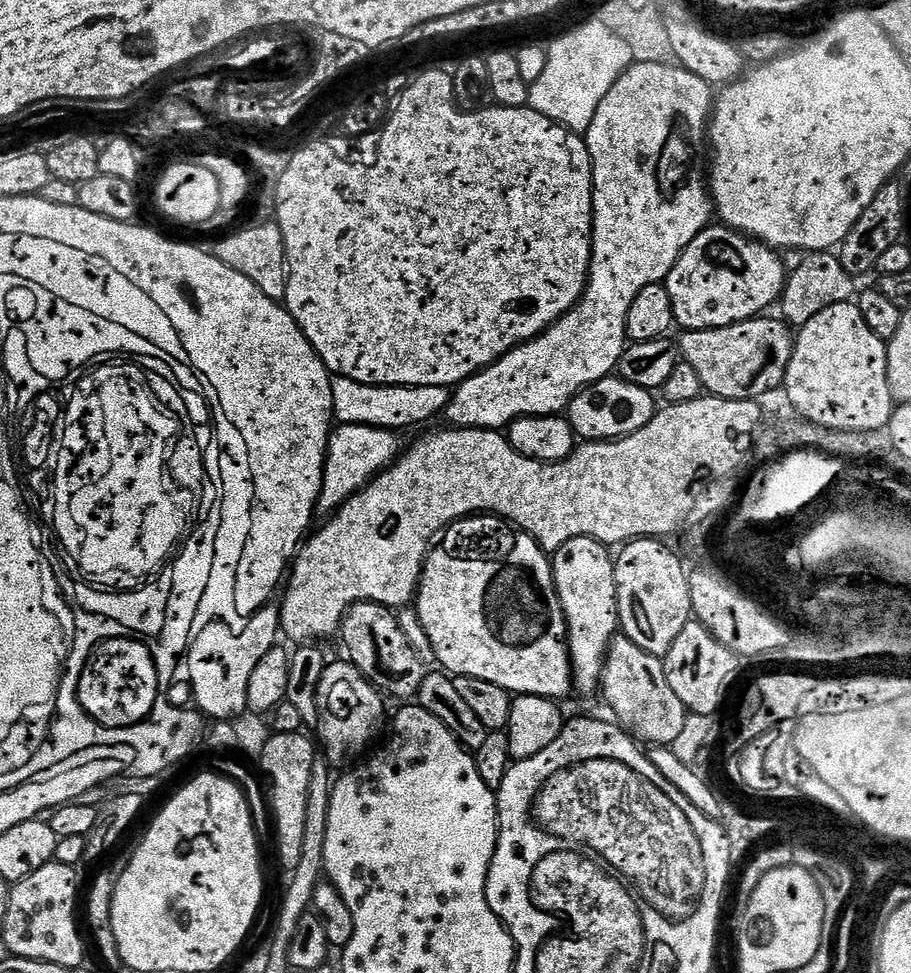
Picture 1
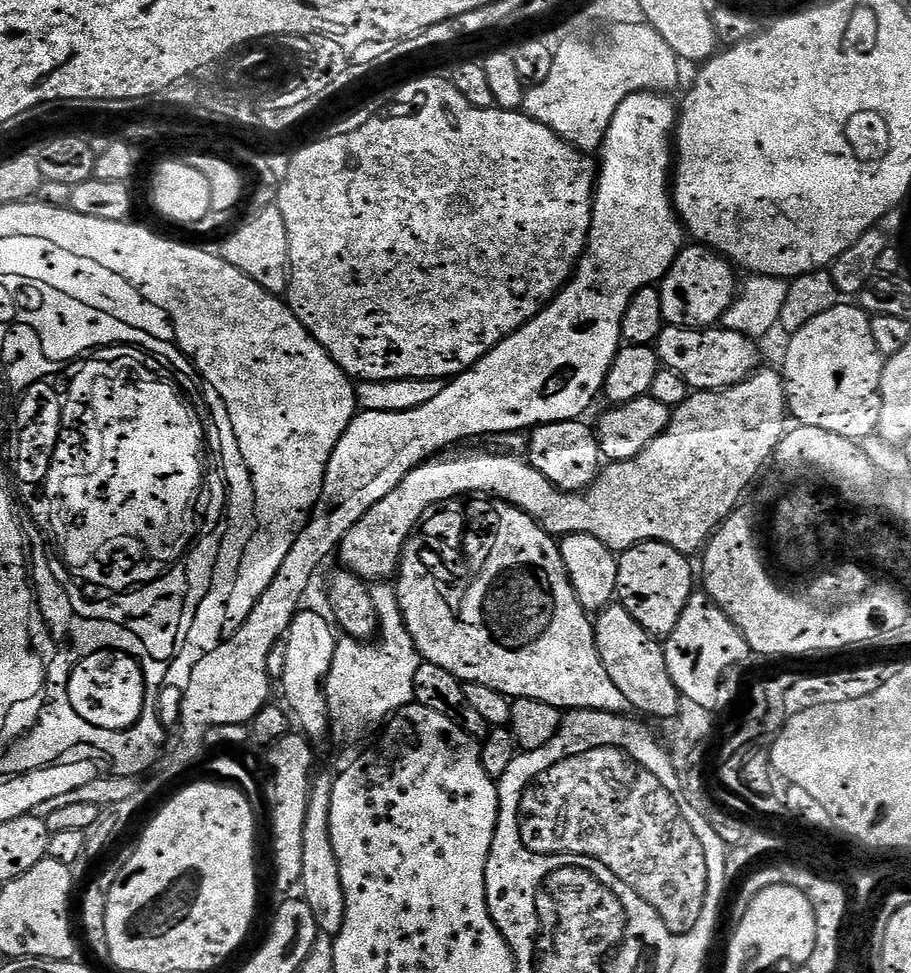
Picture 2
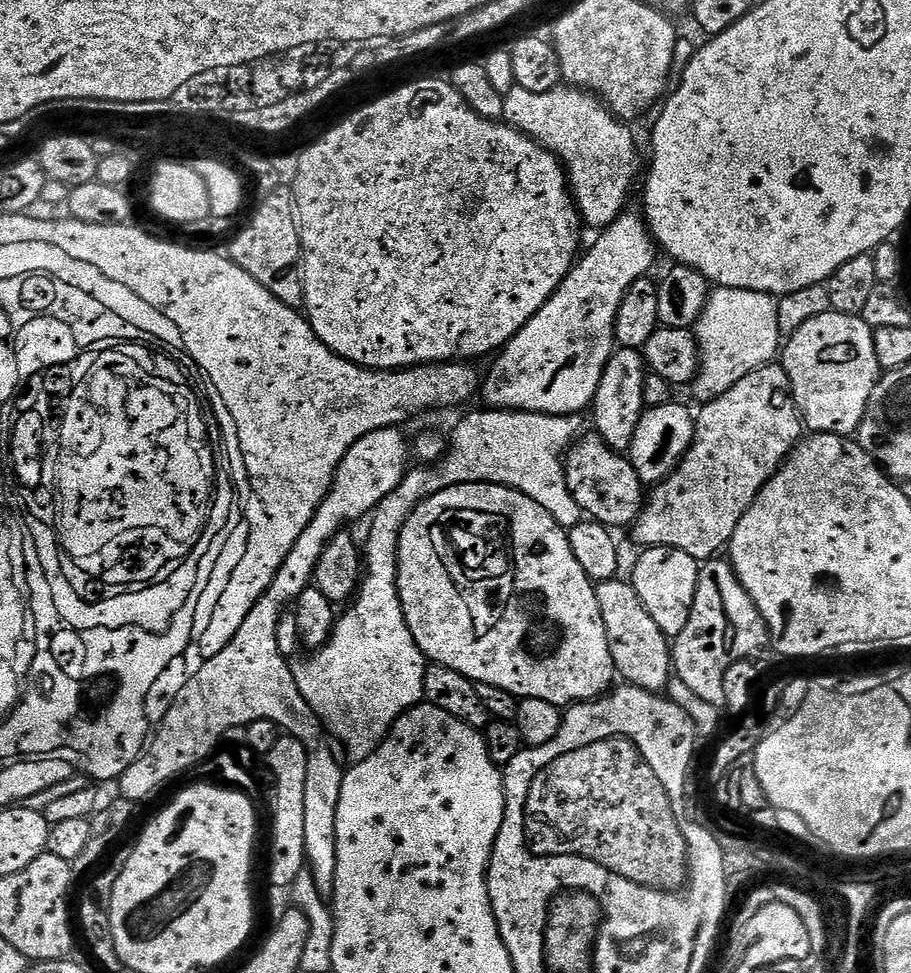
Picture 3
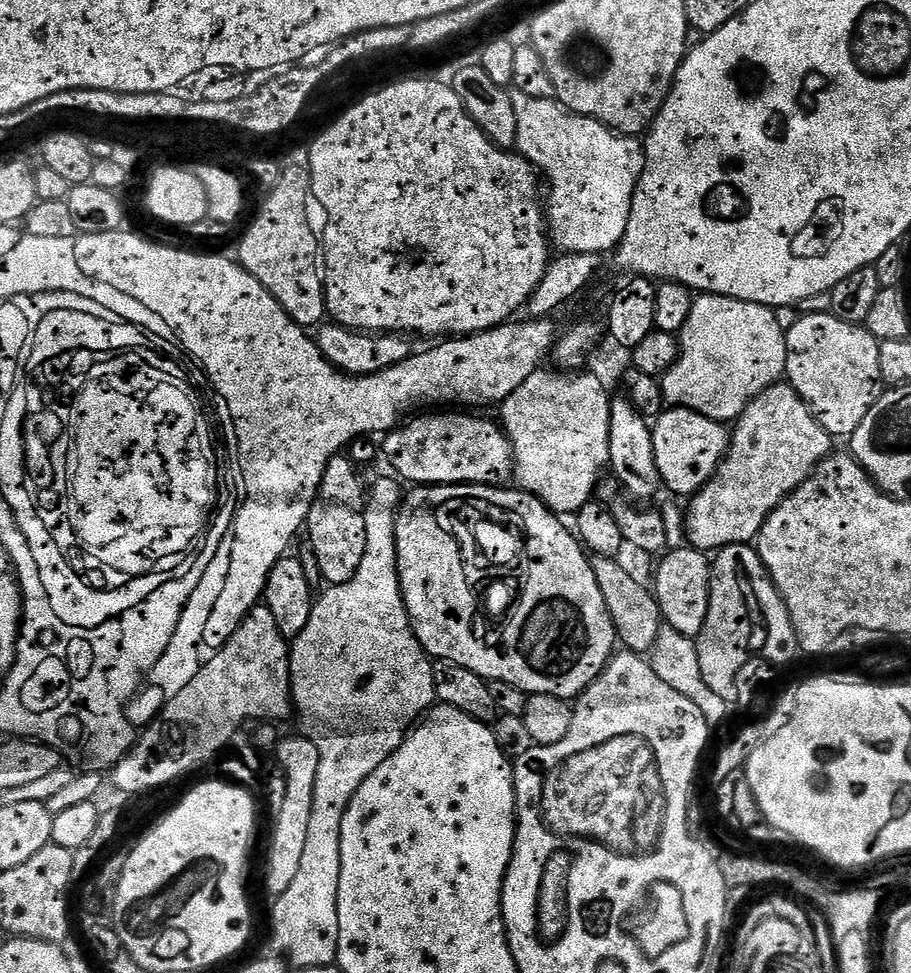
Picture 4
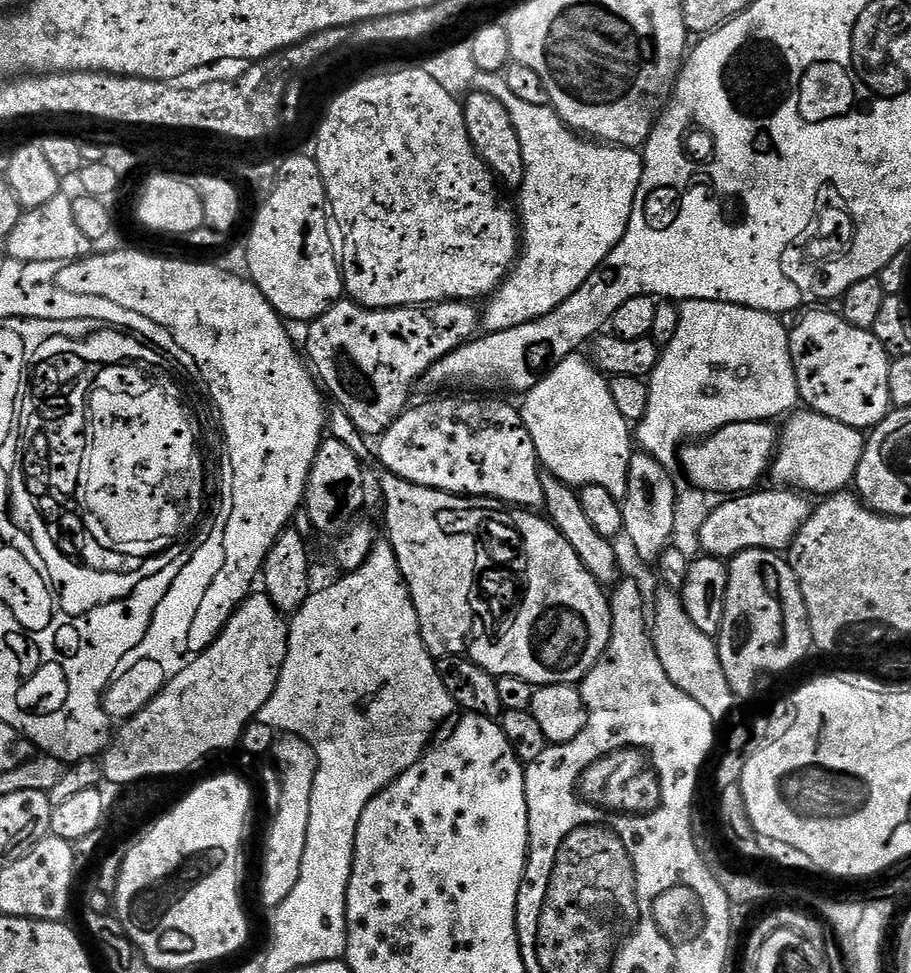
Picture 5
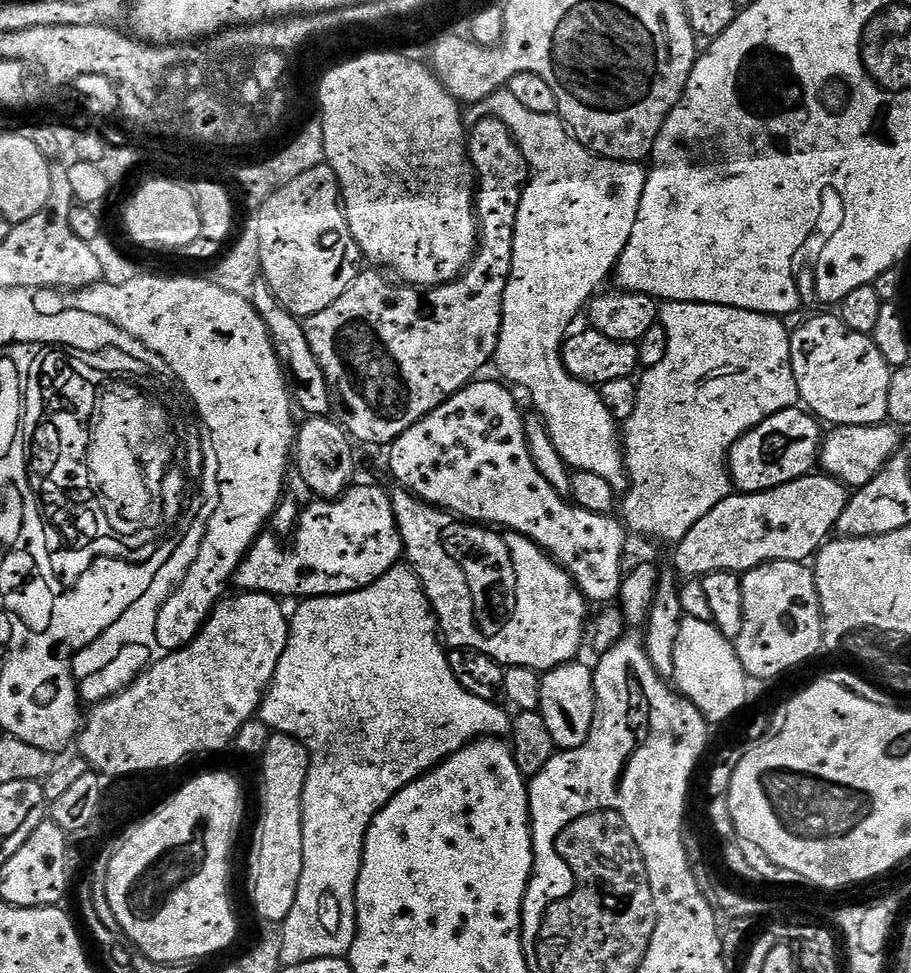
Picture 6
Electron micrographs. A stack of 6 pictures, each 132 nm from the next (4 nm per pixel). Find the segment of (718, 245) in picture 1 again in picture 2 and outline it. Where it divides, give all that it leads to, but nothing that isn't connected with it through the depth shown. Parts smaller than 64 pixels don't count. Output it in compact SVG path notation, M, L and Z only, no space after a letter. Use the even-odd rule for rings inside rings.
M707 246L681 248L671 270L658 287L662 298L665 325L673 328L710 328L719 325L726 310L738 295L737 269L719 252ZM736 271L736 272L735 272Z

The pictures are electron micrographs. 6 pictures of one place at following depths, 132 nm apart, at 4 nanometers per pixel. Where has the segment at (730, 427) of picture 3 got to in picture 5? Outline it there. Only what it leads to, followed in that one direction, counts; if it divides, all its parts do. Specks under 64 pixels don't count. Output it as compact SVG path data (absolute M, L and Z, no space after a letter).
M796 410L783 421L784 429L778 432L778 451L772 461L770 476L777 485L801 494L811 494L816 498L827 498L843 492L856 479L858 462L862 462L865 433L858 428L851 428L842 422L834 422L834 418L826 418L811 410Z

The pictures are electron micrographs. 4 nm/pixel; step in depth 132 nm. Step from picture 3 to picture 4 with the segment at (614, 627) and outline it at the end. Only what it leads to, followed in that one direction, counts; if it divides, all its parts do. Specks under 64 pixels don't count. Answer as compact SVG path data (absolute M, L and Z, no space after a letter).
M596 558L592 560L594 578L598 578L598 590L606 602L606 610L616 628L617 641L629 652L651 653L662 627L660 607L653 589L639 584L616 558Z

